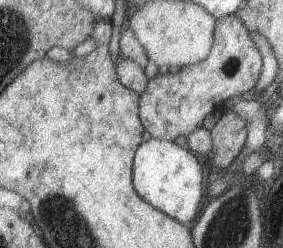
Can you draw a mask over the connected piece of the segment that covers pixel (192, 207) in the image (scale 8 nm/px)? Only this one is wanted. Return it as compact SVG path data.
M150 138L140 145L134 161L134 187L138 195L162 213L182 223L195 222L200 214L204 195L208 191L204 161L195 152L184 149L179 141Z

